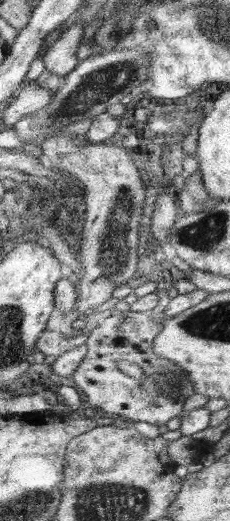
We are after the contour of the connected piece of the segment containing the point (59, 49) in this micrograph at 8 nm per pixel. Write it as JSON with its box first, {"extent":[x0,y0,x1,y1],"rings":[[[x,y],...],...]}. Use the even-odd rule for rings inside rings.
{"extent":[43,21,84,80],"rings":[[[82,21],[72,23],[43,56],[45,69],[62,80],[73,73],[80,64],[77,52],[84,38],[84,27]]]}

